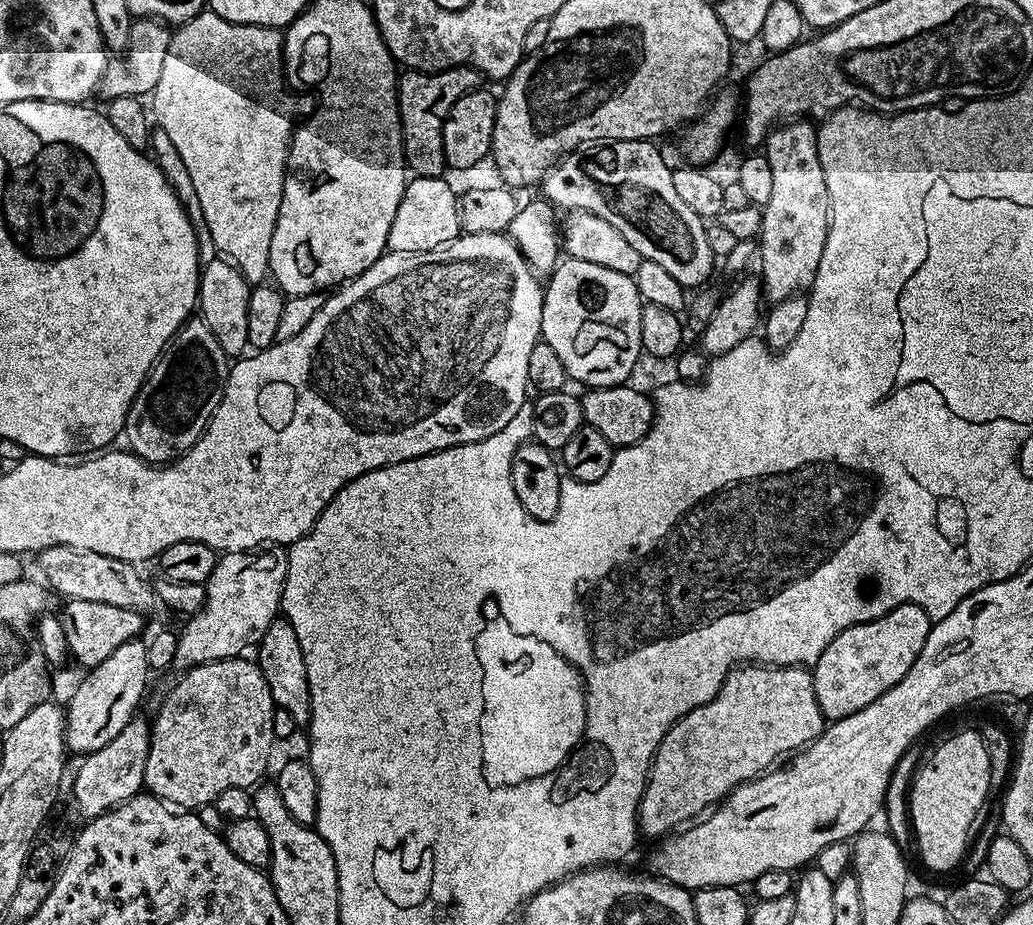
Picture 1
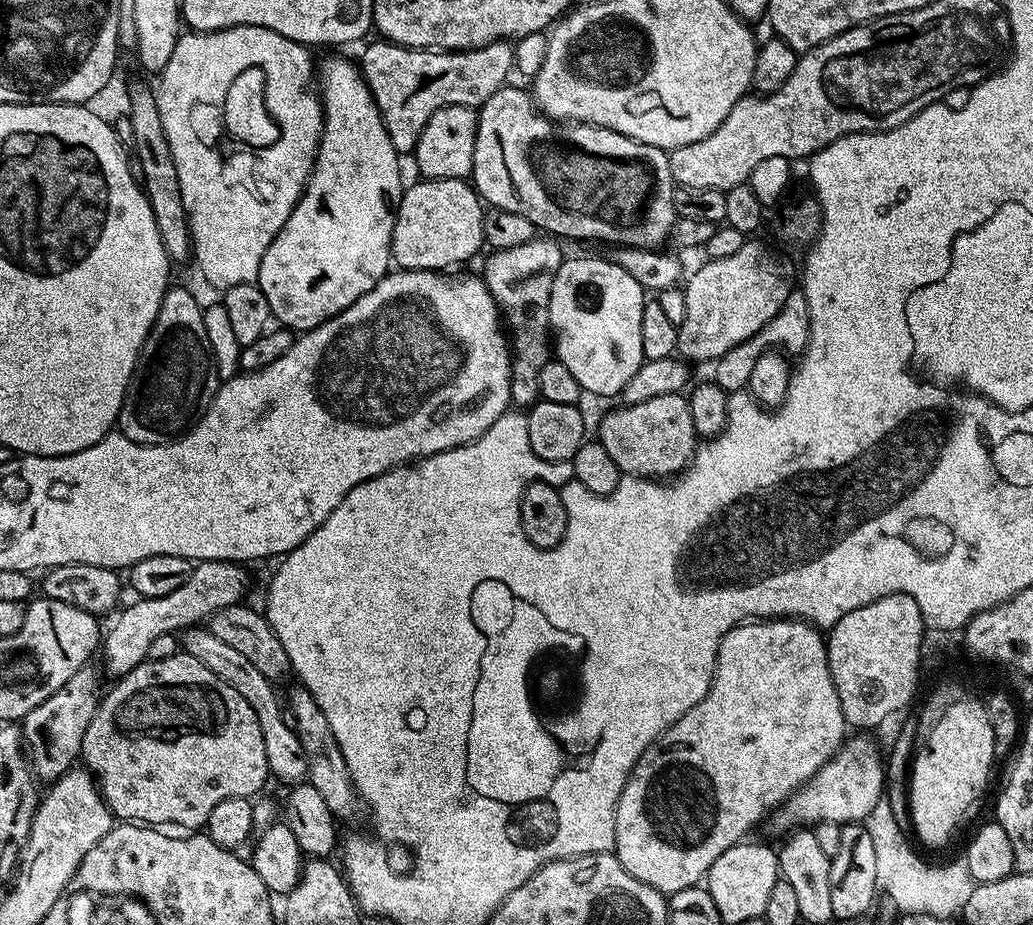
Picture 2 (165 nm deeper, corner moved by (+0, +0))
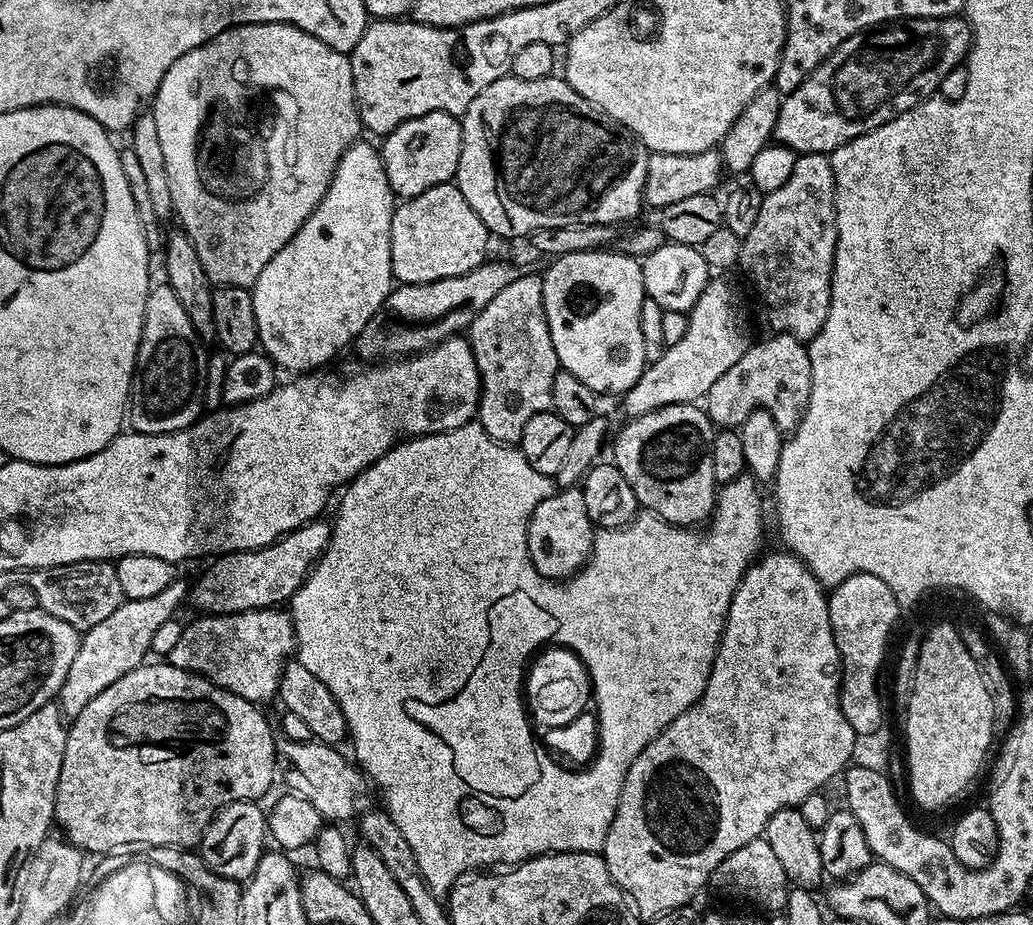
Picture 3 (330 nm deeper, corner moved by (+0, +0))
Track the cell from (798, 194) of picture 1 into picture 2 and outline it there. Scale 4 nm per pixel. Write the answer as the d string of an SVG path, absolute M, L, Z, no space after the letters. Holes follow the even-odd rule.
M793 290L786 298L782 310L778 310L778 314L774 314L774 318L770 318L770 322L766 322L766 326L762 326L762 330L758 330L758 334L754 334L749 340L738 346L734 346L727 354L715 361L713 368L716 369L713 370L711 379L724 392L729 394L739 392L747 385L750 370L754 370L754 362L758 362L758 358L762 358L762 354L779 350L789 357L799 357L803 353L804 347L808 345L809 334L810 306L807 295L803 291Z

